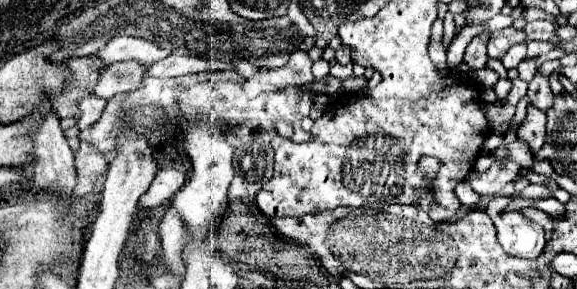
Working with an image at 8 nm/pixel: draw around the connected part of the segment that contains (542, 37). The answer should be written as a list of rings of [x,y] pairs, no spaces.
[[[542,19],[542,21],[532,21],[524,27],[526,31],[526,39],[528,41],[550,41],[556,35],[556,25],[550,19]]]

